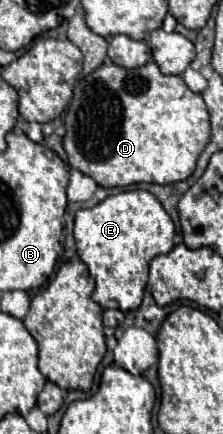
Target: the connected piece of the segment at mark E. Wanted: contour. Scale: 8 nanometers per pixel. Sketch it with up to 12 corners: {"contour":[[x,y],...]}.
{"contour":[[144,189],[74,215],[102,309],[138,309],[148,265],[174,247]]}

